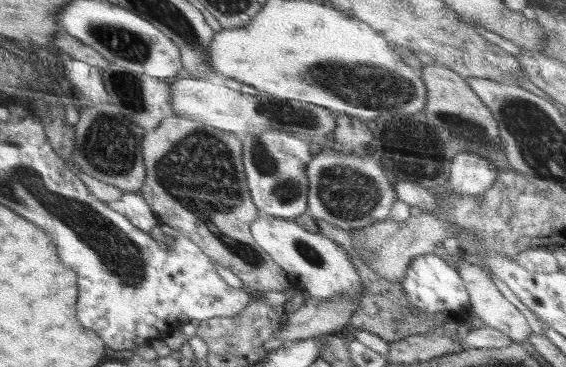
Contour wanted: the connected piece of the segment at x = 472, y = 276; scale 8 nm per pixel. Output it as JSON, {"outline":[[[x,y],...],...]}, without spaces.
{"outline":[[[456,257],[455,269],[459,272],[467,288],[470,302],[469,308],[476,313],[477,317],[483,321],[485,326],[498,329],[501,333],[507,335],[507,337],[511,337],[516,343],[527,339],[527,337],[531,335],[531,327],[527,324],[525,316],[521,314],[521,311],[519,311],[513,303],[509,303],[509,301],[505,299],[497,286],[493,283],[493,280],[488,277],[481,266],[472,264],[466,259]]]}

